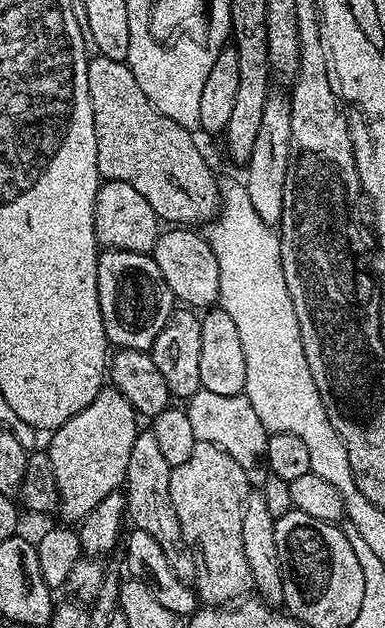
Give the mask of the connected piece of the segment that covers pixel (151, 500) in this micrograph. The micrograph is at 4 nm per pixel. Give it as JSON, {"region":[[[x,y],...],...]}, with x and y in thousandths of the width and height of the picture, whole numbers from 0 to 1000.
{"region":[[[392,685],[361,686],[353,704],[343,707],[343,725],[332,729],[332,748],[322,788],[332,828],[348,841],[374,844],[374,850],[395,850],[405,863],[416,863],[416,876],[426,876],[426,889],[436,889],[436,901],[457,914],[457,920],[501,927],[509,920],[509,895],[494,871],[473,858],[468,831],[457,825],[457,812],[447,812],[447,787],[436,787],[444,742],[416,717],[405,694]]]}

